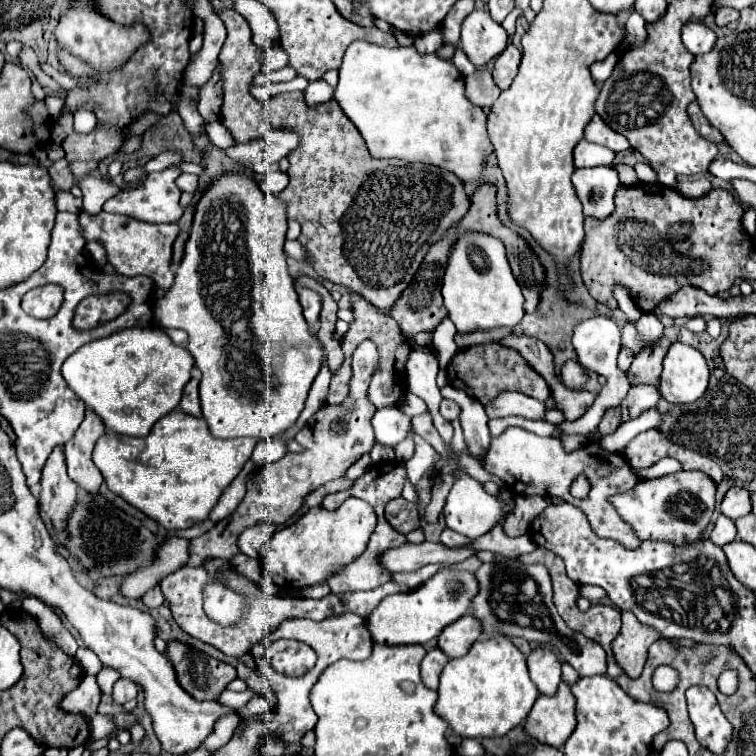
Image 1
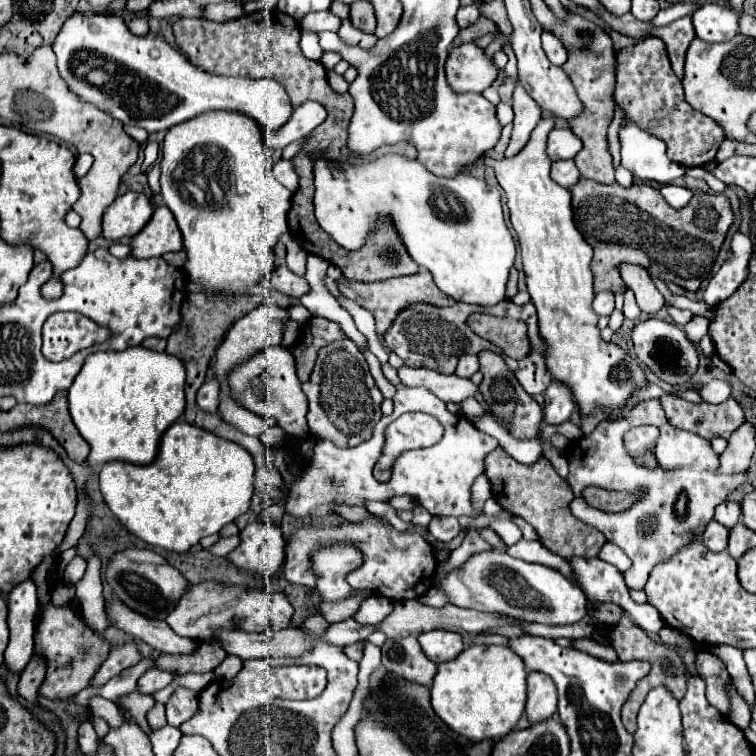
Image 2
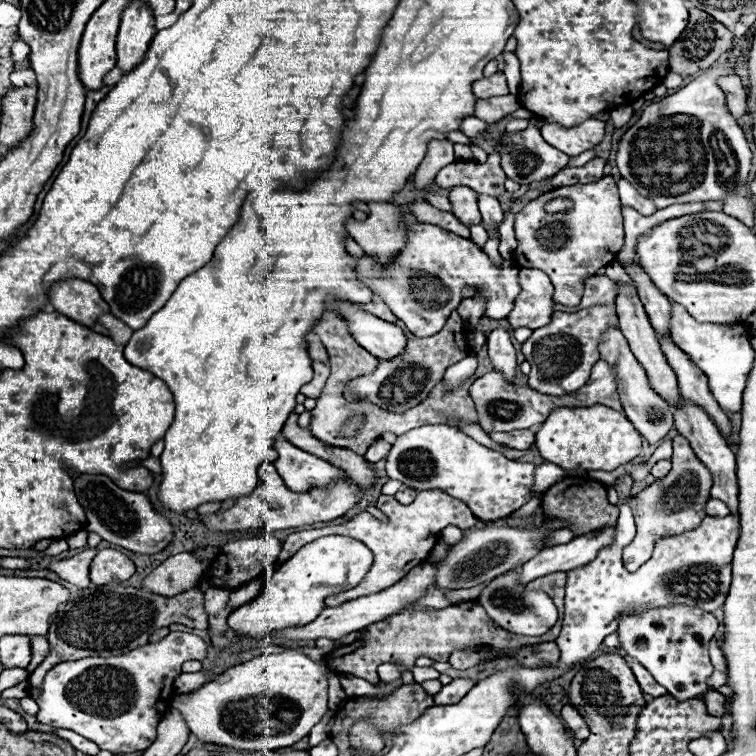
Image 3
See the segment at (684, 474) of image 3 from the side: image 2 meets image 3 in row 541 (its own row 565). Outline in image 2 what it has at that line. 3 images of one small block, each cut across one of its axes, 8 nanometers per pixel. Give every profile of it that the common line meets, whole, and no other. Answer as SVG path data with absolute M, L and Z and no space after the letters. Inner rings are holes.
M656 398L638 402L638 406L634 406L622 420L602 420L590 436L580 438L578 442L570 442L570 446L566 448L566 456L570 460L568 484L574 492L570 510L582 522L598 528L608 542L620 546L626 552L626 556L632 560L632 568L624 572L630 590L644 590L650 570L658 562L666 562L666 558L678 554L678 550L682 550L682 546L686 546L690 538L700 536L712 520L714 508L748 478L746 472L718 474L720 454L712 450L712 442L690 430L676 430L676 426L670 426L670 422L666 422L666 416L662 414L662 404ZM646 424L652 424L660 430L660 438L654 446L654 456L658 462L654 470L638 466L624 452L622 444L622 436L626 430ZM588 486L644 494L642 498L632 502L628 510L604 512L584 500L582 492Z

